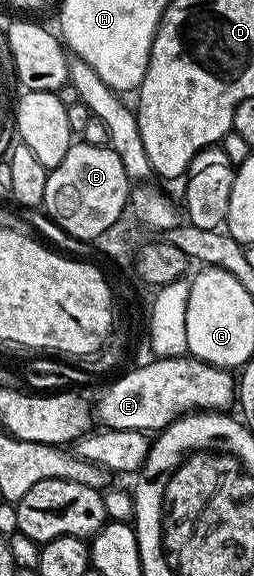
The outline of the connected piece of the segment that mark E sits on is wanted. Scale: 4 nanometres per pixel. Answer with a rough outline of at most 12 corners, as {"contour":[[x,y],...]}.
{"contour":[[153,358],[96,403],[99,424],[156,433],[225,410],[235,376],[202,359]]}

